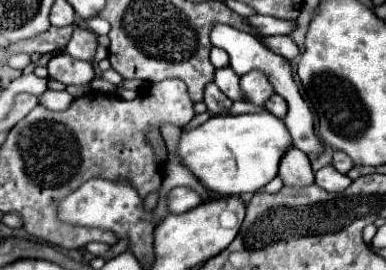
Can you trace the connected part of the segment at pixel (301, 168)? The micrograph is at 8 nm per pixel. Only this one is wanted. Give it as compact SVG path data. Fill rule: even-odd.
M289 147L281 159L279 175L285 185L311 185L313 169L311 169L309 157L301 153L301 149Z

